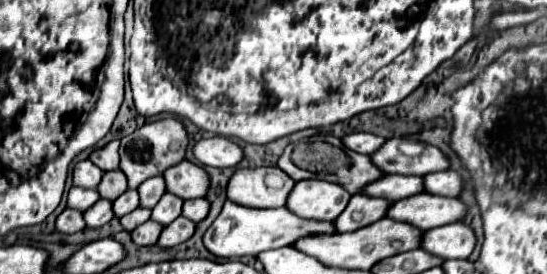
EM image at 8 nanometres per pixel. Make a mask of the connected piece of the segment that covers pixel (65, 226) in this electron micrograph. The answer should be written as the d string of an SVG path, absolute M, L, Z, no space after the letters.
M65 209L57 217L57 231L59 233L77 233L81 229L85 229L85 221L83 221L83 213L81 211Z

